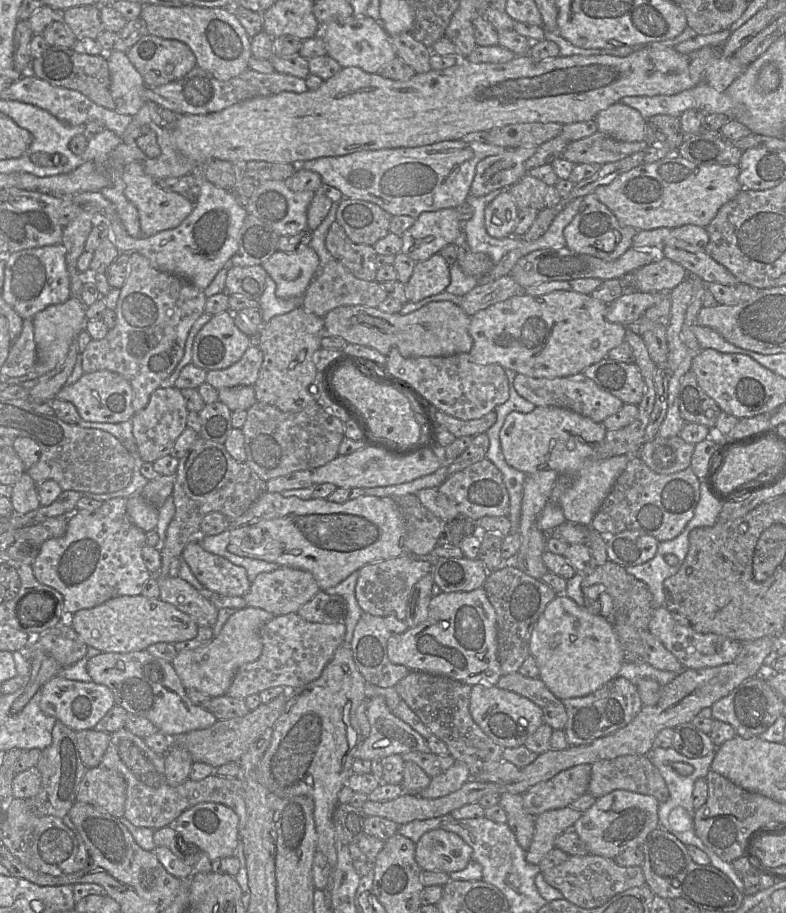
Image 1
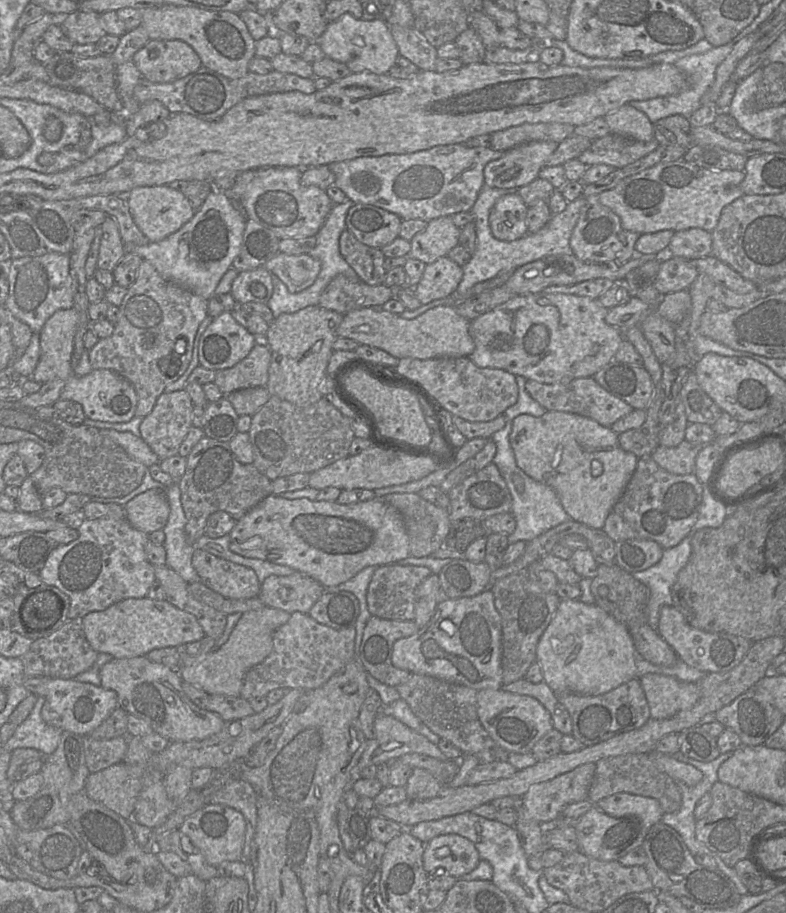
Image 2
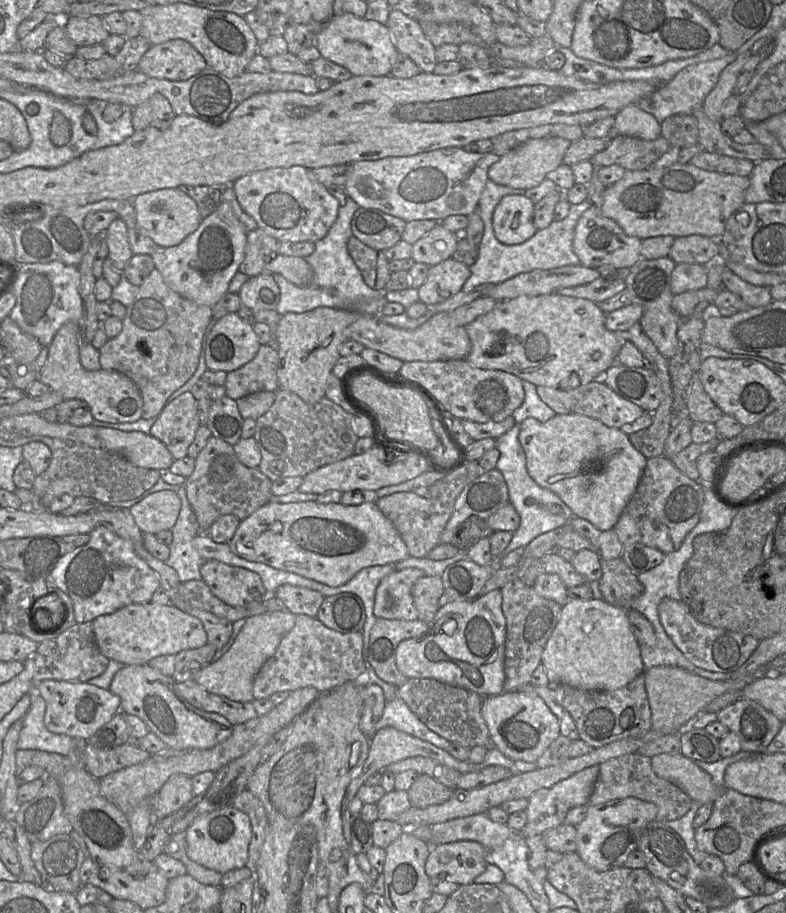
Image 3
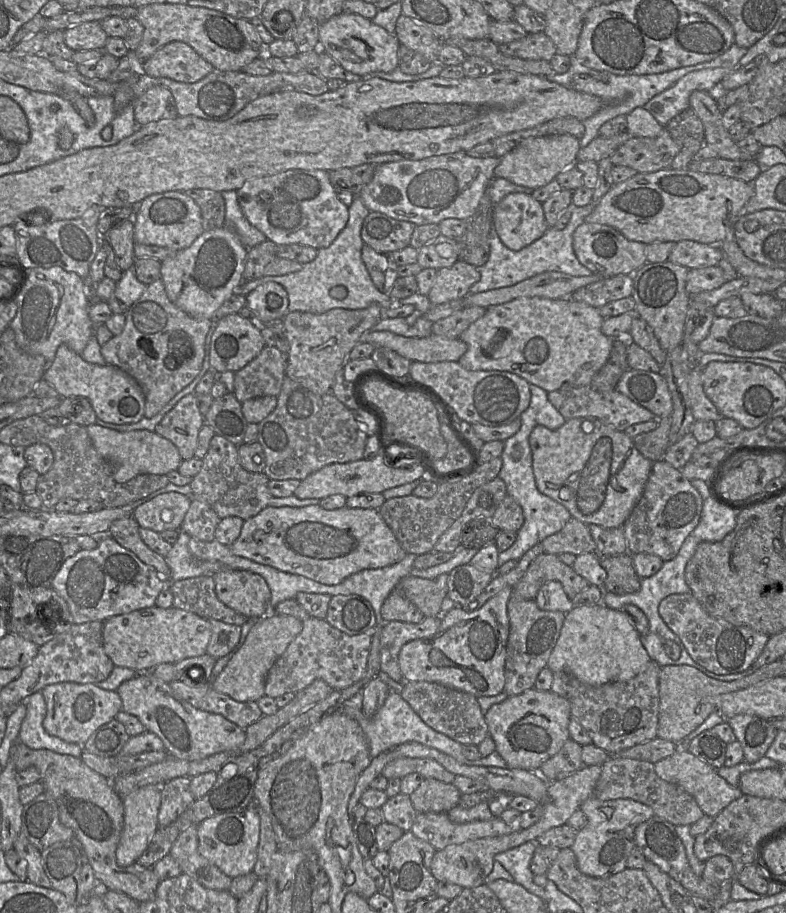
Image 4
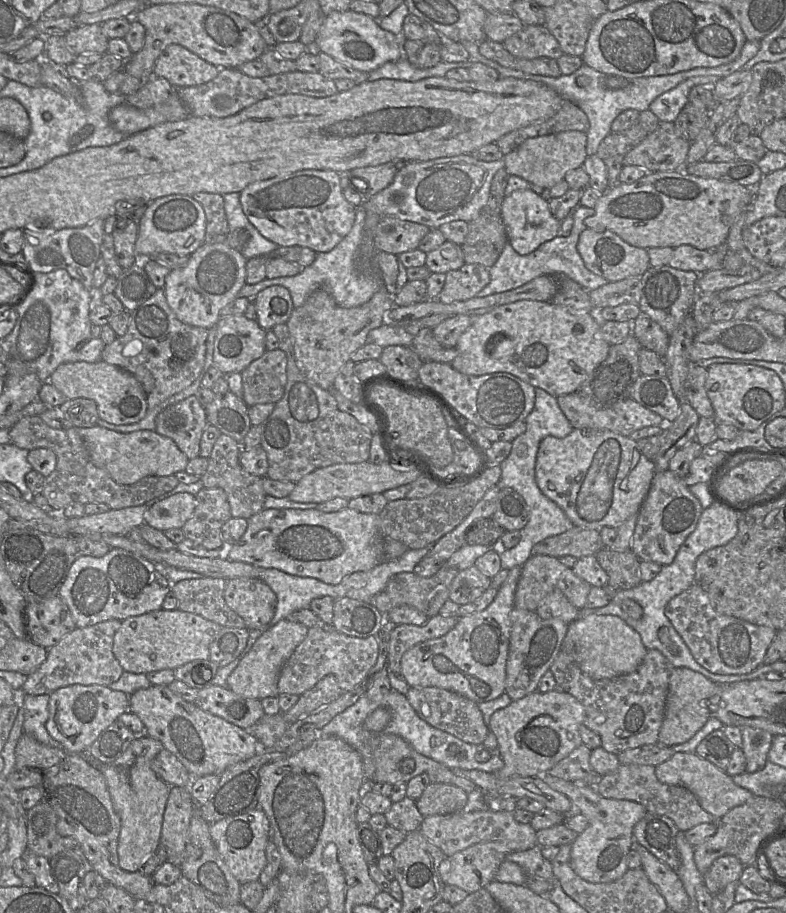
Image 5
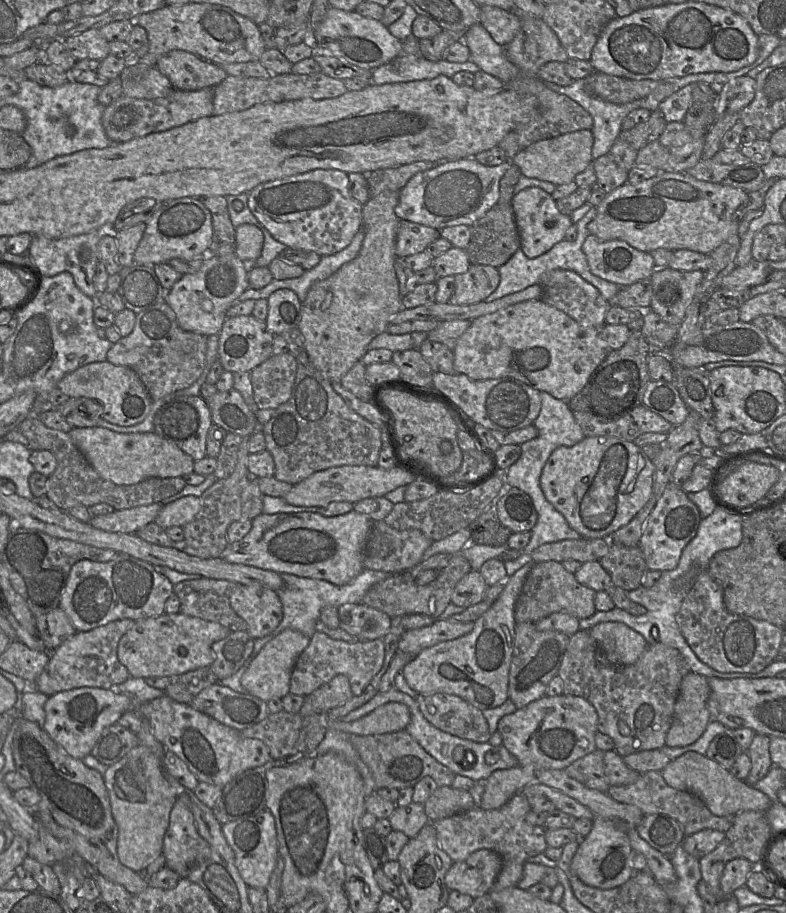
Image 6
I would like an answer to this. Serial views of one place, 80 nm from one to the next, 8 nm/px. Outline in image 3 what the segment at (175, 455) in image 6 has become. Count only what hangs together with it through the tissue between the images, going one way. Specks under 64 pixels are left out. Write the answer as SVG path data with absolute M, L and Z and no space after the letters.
M96 427L96 432L105 448L121 454L135 466L164 470L175 460L165 444L150 434L106 427Z

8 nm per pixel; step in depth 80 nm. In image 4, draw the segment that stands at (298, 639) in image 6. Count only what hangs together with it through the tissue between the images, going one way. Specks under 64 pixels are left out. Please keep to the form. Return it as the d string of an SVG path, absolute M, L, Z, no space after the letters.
M271 612L251 628L243 645L230 658L223 671L211 683L215 691L226 694L238 702L257 701L265 696L265 682L270 668L300 634L303 623L291 615Z

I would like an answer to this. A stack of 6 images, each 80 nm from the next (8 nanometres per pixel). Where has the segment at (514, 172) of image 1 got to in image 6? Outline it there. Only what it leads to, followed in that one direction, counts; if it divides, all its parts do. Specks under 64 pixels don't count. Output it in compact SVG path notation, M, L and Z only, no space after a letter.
M578 130L535 142L517 153L510 162L520 169L522 175L558 186L573 181L592 163L592 147L591 130Z

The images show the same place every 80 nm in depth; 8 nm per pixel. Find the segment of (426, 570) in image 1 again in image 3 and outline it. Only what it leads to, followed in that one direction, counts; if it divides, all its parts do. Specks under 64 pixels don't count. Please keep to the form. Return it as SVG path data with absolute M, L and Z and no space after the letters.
M418 568L394 570L385 576L375 592L375 616L383 619L418 620L412 588L424 576L425 572Z

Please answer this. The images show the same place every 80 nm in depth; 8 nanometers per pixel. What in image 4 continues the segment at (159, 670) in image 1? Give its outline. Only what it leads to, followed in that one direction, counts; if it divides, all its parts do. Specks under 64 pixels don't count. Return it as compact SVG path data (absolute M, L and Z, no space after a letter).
M139 673L136 677L123 682L116 692L122 700L122 711L136 716L147 732L152 732L161 739L165 751L178 759L195 761L220 752L239 751L245 742L245 729L240 728L220 714L195 708L178 696L168 683L148 673Z

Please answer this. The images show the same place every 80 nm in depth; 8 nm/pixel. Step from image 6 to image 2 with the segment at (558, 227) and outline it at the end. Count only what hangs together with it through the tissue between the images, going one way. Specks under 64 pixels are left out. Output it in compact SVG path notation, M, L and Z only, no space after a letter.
M517 193L500 197L489 215L493 236L507 242L524 237L528 233L527 211L527 205Z

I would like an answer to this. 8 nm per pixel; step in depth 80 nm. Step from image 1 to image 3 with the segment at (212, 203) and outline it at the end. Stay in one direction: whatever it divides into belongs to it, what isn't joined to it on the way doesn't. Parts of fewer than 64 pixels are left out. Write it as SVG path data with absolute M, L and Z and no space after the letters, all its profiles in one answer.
M221 201L213 213L201 220L197 230L179 245L161 248L151 257L169 288L184 298L212 307L228 292L232 278L239 271L239 266L245 257L246 235L247 231L235 216L230 203Z

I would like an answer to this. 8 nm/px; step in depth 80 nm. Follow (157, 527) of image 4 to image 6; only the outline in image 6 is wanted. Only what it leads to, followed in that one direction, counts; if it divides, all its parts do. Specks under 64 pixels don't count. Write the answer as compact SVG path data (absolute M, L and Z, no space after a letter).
M193 495L183 496L163 505L154 522L163 529L184 527L191 522L201 508L201 499Z

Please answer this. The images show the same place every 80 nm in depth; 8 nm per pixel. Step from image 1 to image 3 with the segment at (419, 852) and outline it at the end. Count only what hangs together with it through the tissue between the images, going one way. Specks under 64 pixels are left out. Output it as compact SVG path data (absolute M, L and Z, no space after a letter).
M459 840L431 845L425 871L430 878L441 878L459 885L471 884L478 875L485 871L488 864L485 856L485 848L476 841Z

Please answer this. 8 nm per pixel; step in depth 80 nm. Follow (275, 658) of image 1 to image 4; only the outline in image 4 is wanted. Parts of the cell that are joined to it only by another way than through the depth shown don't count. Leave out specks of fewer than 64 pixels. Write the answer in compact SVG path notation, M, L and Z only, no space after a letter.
M309 617L302 621L303 629L289 644L286 651L270 668L265 682L265 696L277 698L285 693L297 693L315 680L325 681L333 690L345 689L359 681L365 674L370 654L370 633L348 635L332 627L325 619Z

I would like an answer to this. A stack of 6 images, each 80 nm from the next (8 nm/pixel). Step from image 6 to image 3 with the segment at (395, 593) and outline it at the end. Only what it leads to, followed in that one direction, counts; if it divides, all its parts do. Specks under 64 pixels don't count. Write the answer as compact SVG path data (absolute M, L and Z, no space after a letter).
M424 576L418 579L413 588L412 596L418 612L418 620L431 625L439 607L439 599L444 593L441 576Z

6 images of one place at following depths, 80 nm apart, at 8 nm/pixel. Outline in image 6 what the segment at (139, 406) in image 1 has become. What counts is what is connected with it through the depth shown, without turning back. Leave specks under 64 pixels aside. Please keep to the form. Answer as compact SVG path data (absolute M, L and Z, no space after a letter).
M164 301L136 314L132 332L111 346L106 361L132 369L153 401L194 384L204 371L206 350L207 337L183 330L175 312Z

